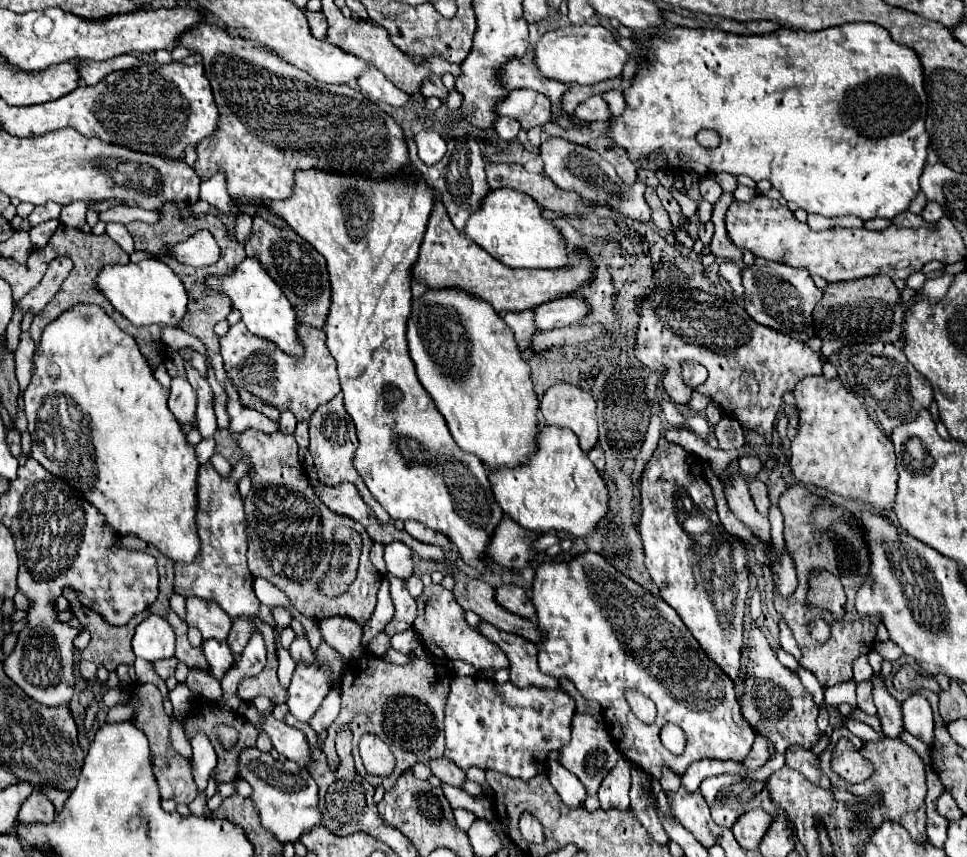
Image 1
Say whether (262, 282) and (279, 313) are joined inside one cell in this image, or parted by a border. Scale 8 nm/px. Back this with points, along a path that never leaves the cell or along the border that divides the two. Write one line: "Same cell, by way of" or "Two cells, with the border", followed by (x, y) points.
Same cell, by way of (274, 304)

